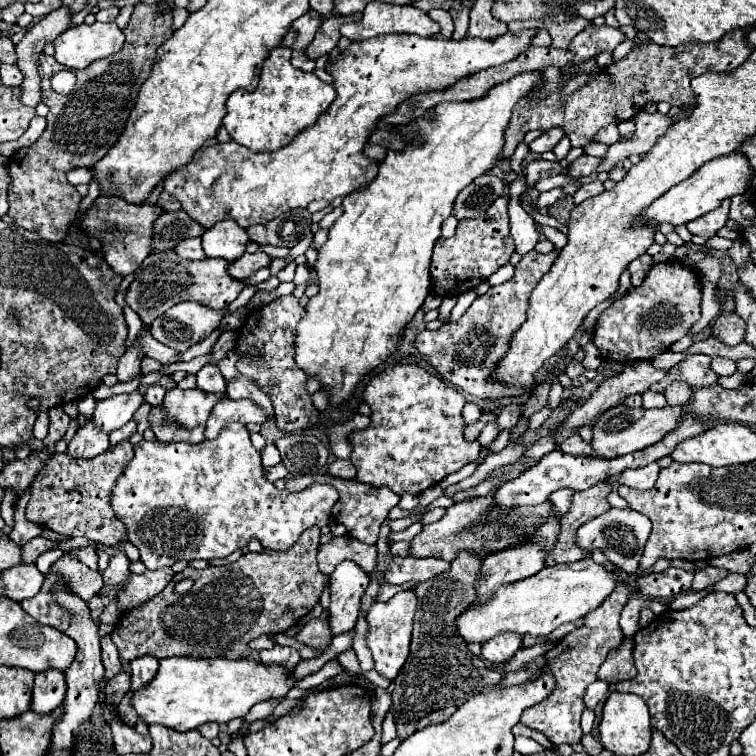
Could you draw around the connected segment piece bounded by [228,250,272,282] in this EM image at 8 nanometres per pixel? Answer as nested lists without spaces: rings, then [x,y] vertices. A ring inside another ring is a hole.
[[[244,252],[236,262],[232,262],[230,264],[230,274],[236,278],[236,280],[246,280],[250,274],[254,274],[256,270],[260,270],[260,268],[268,268],[272,264],[272,258],[268,256],[268,254],[264,254],[264,252],[254,252],[254,254],[248,254],[248,252]]]

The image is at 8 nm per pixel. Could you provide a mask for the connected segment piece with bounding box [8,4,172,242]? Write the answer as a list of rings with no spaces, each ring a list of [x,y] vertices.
[[[138,4],[124,28],[126,42],[122,50],[112,58],[104,58],[104,62],[94,62],[84,70],[76,70],[78,82],[68,96],[56,94],[50,88],[50,78],[62,70],[62,66],[52,56],[40,54],[38,74],[42,78],[42,102],[50,106],[46,116],[48,126],[32,146],[18,150],[8,162],[8,216],[24,230],[36,232],[50,242],[60,242],[64,240],[68,226],[76,220],[82,196],[69,184],[66,172],[78,166],[92,168],[120,138],[138,90],[150,76],[158,46],[172,36],[172,12],[166,10],[156,14],[156,8],[156,4]]]

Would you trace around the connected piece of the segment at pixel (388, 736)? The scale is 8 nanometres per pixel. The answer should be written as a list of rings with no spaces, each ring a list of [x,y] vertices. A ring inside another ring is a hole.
[[[388,712],[388,714],[386,714],[386,720],[384,720],[384,724],[382,724],[382,744],[390,742],[390,740],[394,740],[394,738],[396,738],[396,722],[394,722],[392,712]]]

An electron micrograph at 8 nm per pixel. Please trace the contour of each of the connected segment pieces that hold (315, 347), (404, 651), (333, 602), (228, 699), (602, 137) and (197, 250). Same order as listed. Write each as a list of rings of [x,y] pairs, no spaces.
[[[522,72],[508,82],[494,86],[484,98],[436,106],[432,120],[422,118],[408,126],[400,126],[400,134],[412,130],[424,134],[424,146],[416,148],[408,144],[404,152],[388,150],[372,184],[344,198],[344,214],[330,228],[328,240],[320,248],[314,266],[320,292],[308,300],[306,316],[300,320],[294,338],[296,366],[320,382],[320,390],[328,392],[330,406],[344,406],[362,378],[386,362],[398,348],[406,326],[430,292],[430,256],[434,242],[440,238],[440,224],[452,214],[458,192],[498,164],[512,108],[528,90],[532,90],[536,78],[536,72]]]
[[[414,590],[402,591],[390,598],[387,602],[376,601],[368,610],[368,648],[374,656],[374,668],[386,676],[388,680],[394,680],[400,668],[404,666],[410,650],[410,636],[412,636],[412,618],[418,603]]]
[[[342,562],[330,576],[328,626],[332,636],[350,632],[356,626],[360,598],[368,586],[368,574],[354,562]]]
[[[164,658],[160,660],[160,668],[156,678],[142,690],[134,692],[132,706],[136,708],[138,716],[142,716],[148,724],[160,722],[168,728],[188,732],[204,722],[228,724],[234,718],[242,718],[250,712],[250,708],[258,702],[266,700],[282,700],[290,688],[294,688],[292,670],[278,666],[278,664],[262,664],[258,660],[228,660],[228,658]]]
[[[604,126],[600,128],[596,134],[594,134],[594,142],[600,142],[600,144],[614,144],[620,140],[620,134],[618,134],[618,128],[616,126]]]
[[[190,238],[186,242],[180,242],[174,252],[180,256],[180,258],[186,258],[186,260],[202,260],[206,258],[204,250],[202,250],[202,240],[200,238]]]

